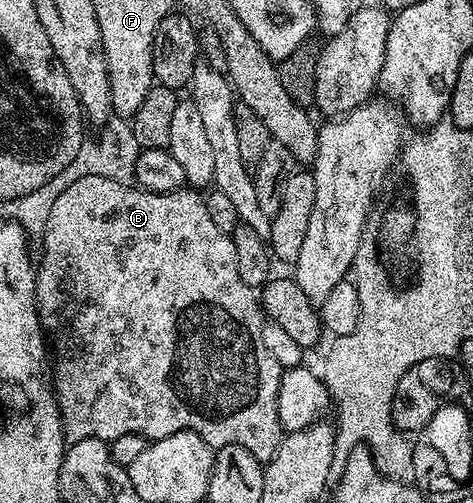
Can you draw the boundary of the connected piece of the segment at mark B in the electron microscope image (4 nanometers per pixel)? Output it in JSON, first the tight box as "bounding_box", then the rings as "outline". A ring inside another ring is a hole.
{"bounding_box":[36,176,286,465],"outline":[[[75,176],[72,181],[73,183],[69,187],[64,187],[61,191],[57,190],[54,198],[47,204],[47,215],[42,228],[44,256],[38,259],[38,266],[36,267],[36,308],[38,309],[40,326],[43,327],[47,342],[50,344],[50,355],[52,358],[50,363],[50,382],[53,391],[56,392],[56,404],[60,410],[65,444],[86,441],[87,439],[111,441],[114,437],[124,436],[125,433],[138,433],[151,441],[161,439],[162,437],[170,437],[179,431],[193,431],[202,437],[202,441],[206,441],[206,445],[210,445],[214,449],[219,449],[226,445],[242,445],[242,449],[250,449],[250,453],[254,453],[254,457],[258,462],[265,465],[269,463],[278,449],[280,440],[286,434],[278,421],[278,385],[280,384],[280,372],[282,369],[278,365],[278,361],[274,361],[274,356],[267,351],[266,345],[262,345],[262,329],[266,319],[262,314],[257,292],[253,288],[248,287],[246,281],[242,281],[242,277],[238,277],[238,261],[234,253],[232,237],[222,233],[222,229],[218,229],[218,225],[214,225],[210,212],[206,209],[205,196],[196,189],[181,189],[179,191],[171,191],[170,193],[143,191],[141,187],[137,187],[131,182],[120,182],[117,179],[102,176]]]}

